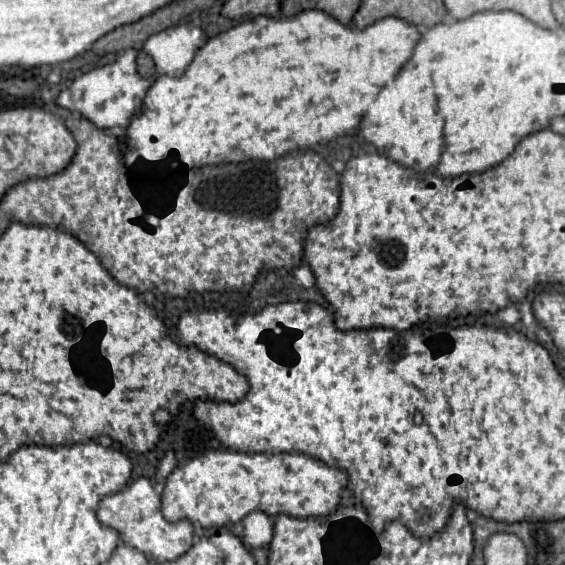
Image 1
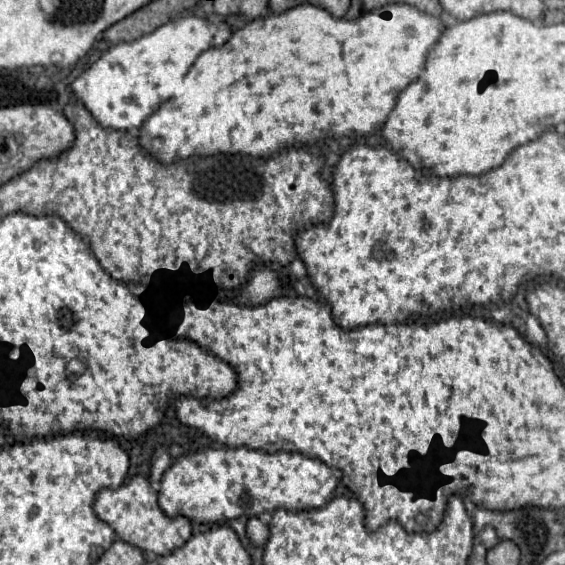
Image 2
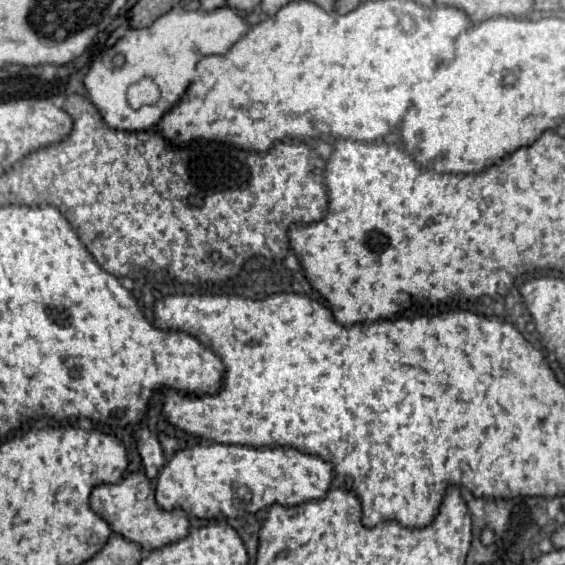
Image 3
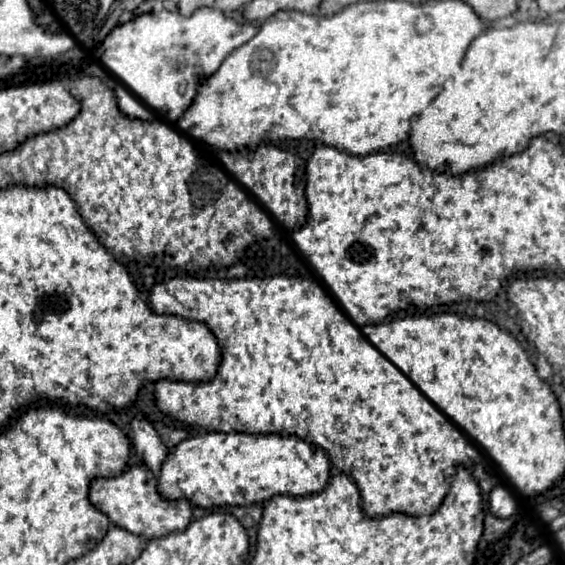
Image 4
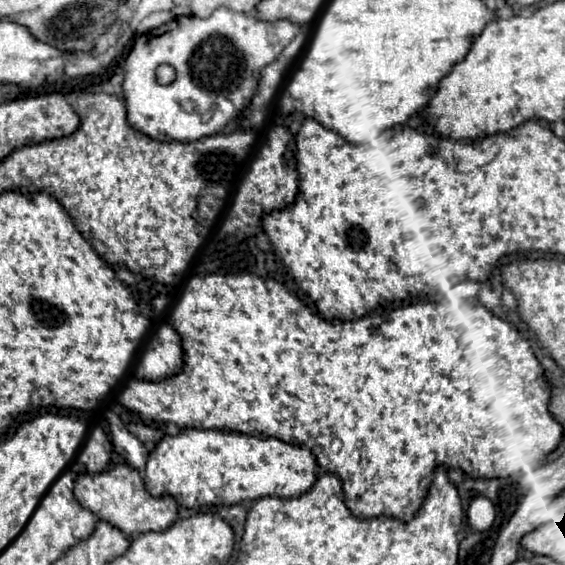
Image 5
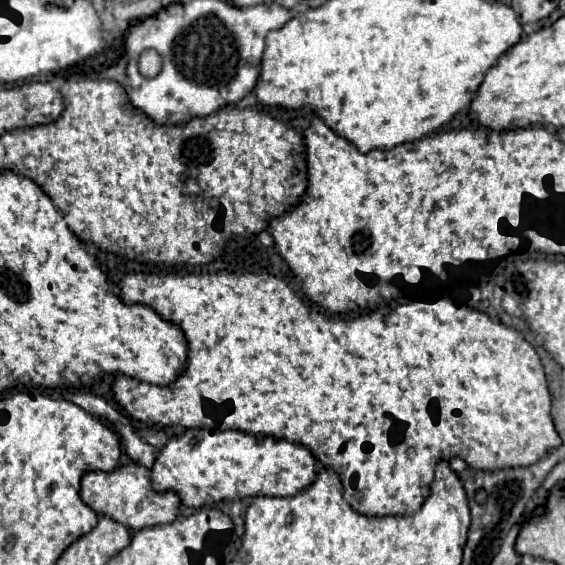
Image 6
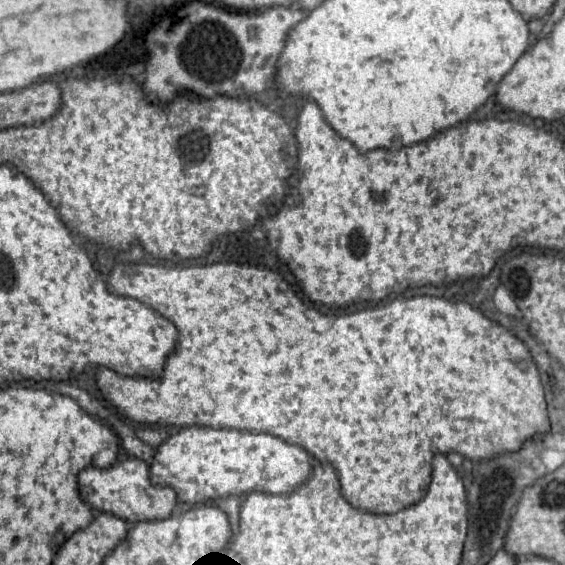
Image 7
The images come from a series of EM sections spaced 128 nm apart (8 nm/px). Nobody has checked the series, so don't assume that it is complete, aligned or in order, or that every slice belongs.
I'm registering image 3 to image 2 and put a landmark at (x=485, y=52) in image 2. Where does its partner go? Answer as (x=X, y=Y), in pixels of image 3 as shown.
(x=485, y=52)

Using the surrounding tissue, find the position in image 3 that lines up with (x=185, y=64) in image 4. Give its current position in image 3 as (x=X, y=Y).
(x=196, y=54)

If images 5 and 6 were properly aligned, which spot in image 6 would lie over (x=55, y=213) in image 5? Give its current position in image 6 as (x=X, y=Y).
(x=46, y=205)

